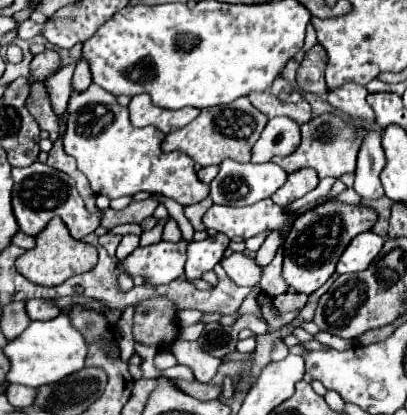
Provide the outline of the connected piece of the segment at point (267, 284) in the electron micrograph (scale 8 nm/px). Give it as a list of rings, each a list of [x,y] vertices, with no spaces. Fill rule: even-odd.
[[[282,247],[280,251],[276,253],[276,257],[272,259],[270,265],[264,267],[264,273],[262,273],[262,279],[260,279],[260,289],[264,293],[268,293],[270,297],[276,297],[280,293],[286,293],[286,281],[280,277],[280,269],[282,269]]]

